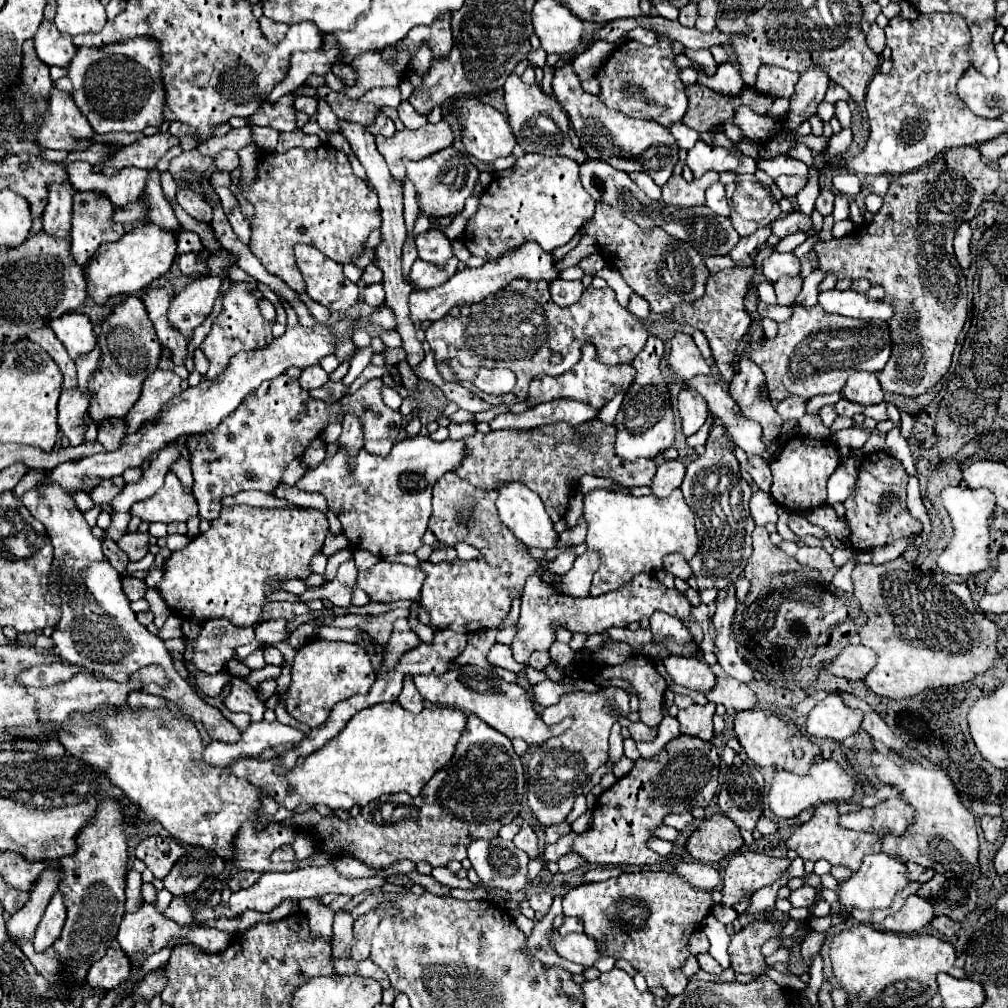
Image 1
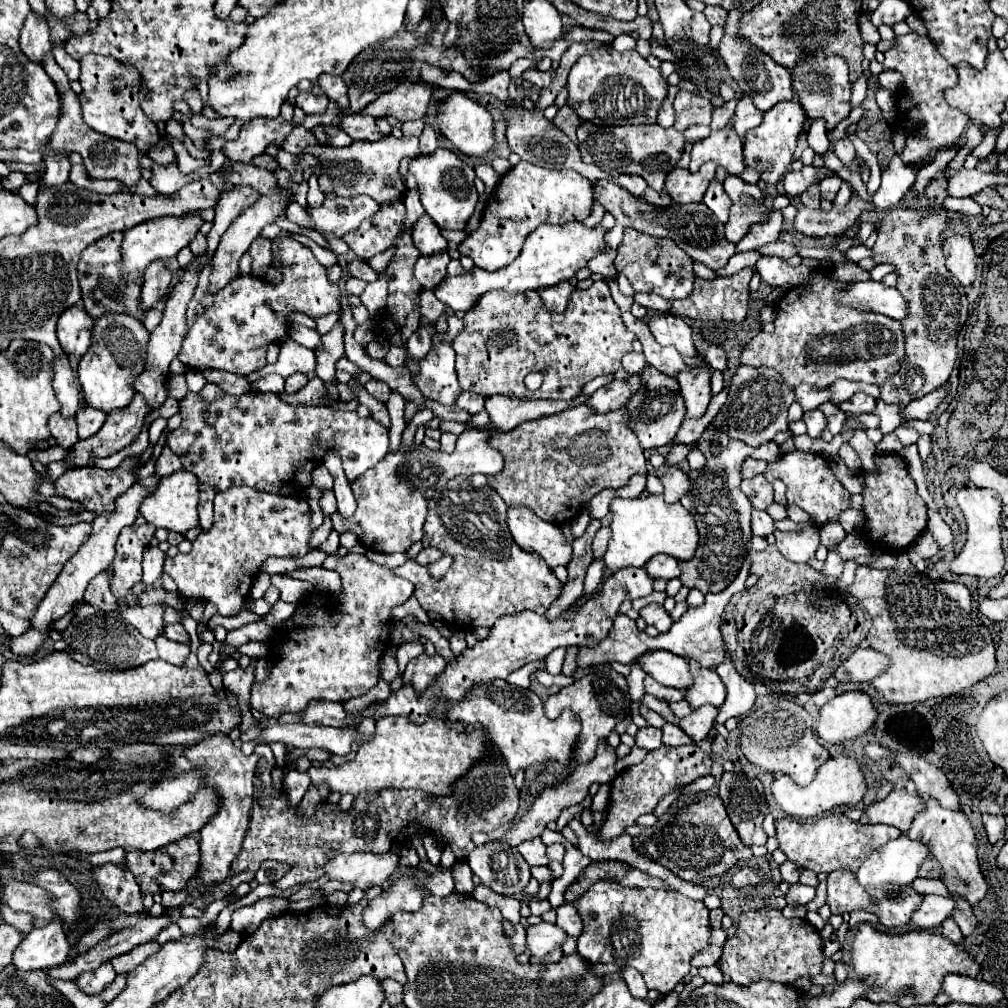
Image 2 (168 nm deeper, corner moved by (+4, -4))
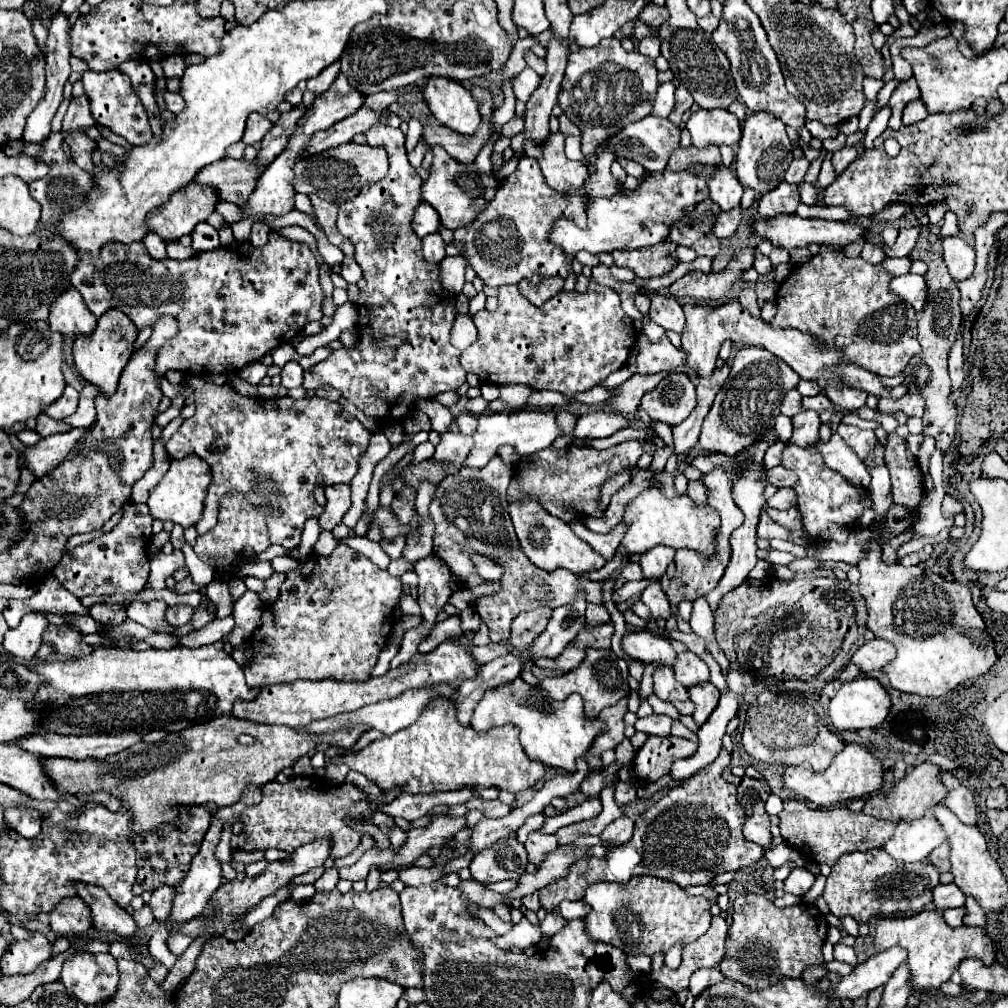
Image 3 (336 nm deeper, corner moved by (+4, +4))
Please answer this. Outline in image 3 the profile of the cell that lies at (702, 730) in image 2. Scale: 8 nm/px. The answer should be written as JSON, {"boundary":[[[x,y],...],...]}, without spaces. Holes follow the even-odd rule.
{"boundary":[[[704,683],[704,685],[696,685],[696,687],[688,689],[688,693],[690,693],[690,701],[696,705],[696,711],[692,717],[694,717],[696,725],[700,727],[706,723],[710,713],[716,709],[720,691],[712,683]]]}

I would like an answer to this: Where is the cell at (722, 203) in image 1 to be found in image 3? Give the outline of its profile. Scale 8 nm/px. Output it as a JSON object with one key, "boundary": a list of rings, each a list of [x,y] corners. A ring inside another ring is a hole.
{"boundary":[[[724,165],[718,167],[718,171],[708,179],[708,189],[710,189],[710,199],[718,203],[722,211],[730,211],[740,205],[742,185],[736,179],[736,175],[730,173],[728,167]]]}

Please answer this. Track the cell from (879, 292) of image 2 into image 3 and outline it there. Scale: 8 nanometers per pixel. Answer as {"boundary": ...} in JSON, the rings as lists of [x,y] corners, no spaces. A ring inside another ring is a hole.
{"boundary":[[[900,275],[894,277],[890,283],[890,291],[894,295],[900,295],[900,299],[904,299],[906,303],[910,303],[914,307],[916,313],[922,313],[924,301],[926,301],[926,281],[924,275]]]}

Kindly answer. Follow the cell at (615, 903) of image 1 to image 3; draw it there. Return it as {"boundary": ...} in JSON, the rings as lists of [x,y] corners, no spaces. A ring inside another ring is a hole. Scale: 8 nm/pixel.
{"boundary":[[[632,877],[628,883],[594,883],[584,901],[592,907],[586,923],[586,935],[592,941],[610,943],[626,955],[668,953],[674,945],[688,945],[710,927],[710,903],[704,897],[688,897],[676,883],[660,877]]]}

